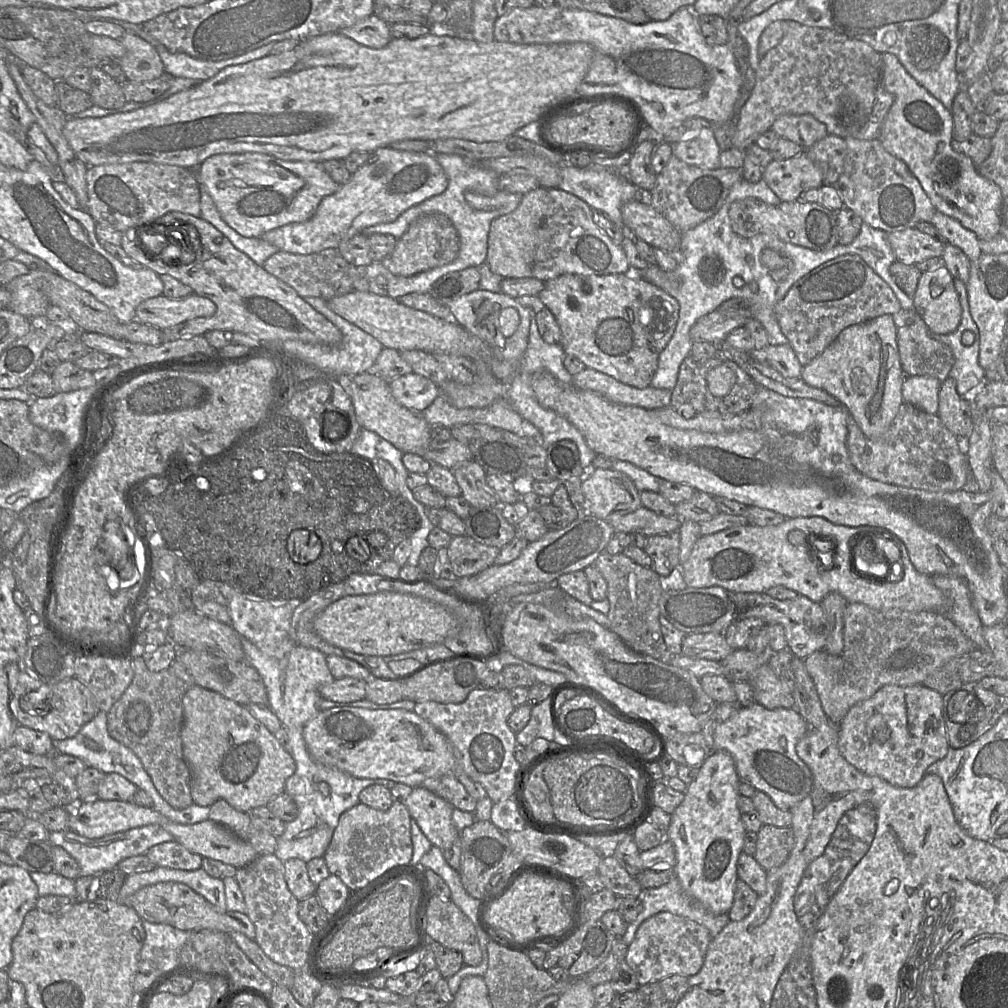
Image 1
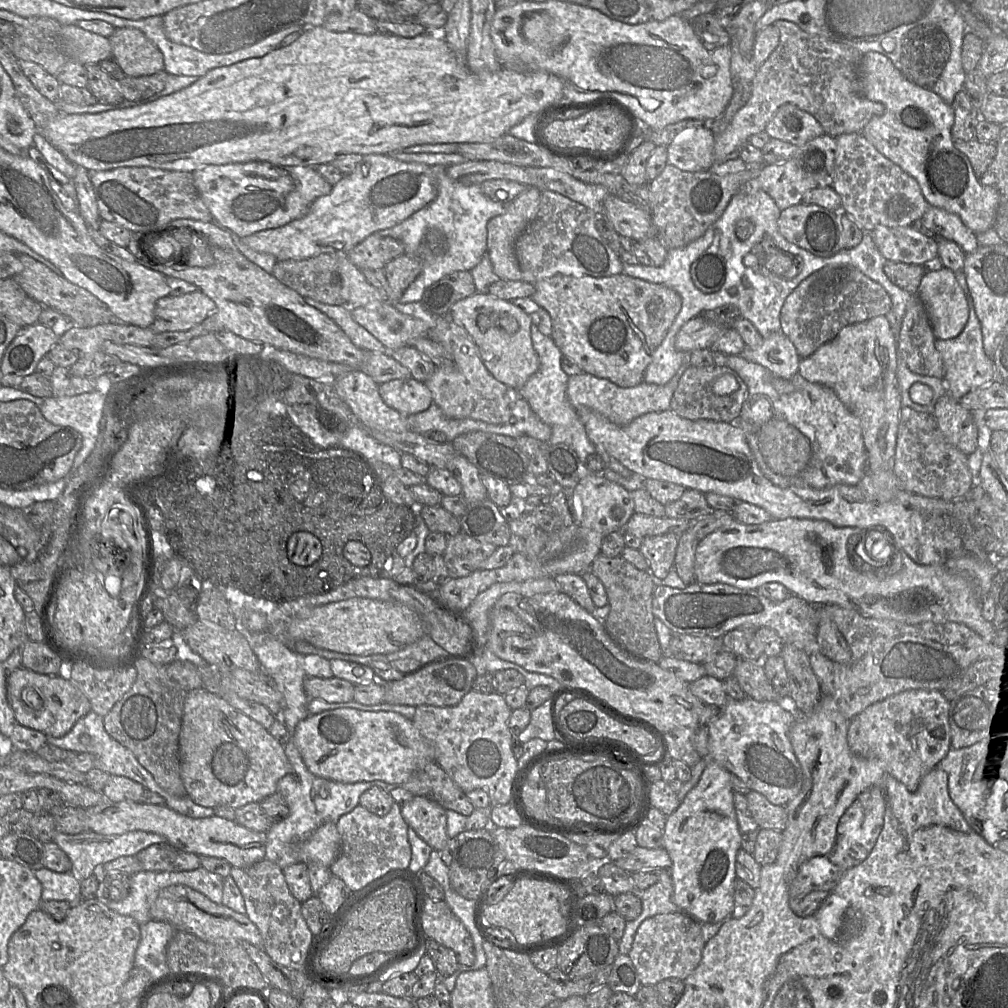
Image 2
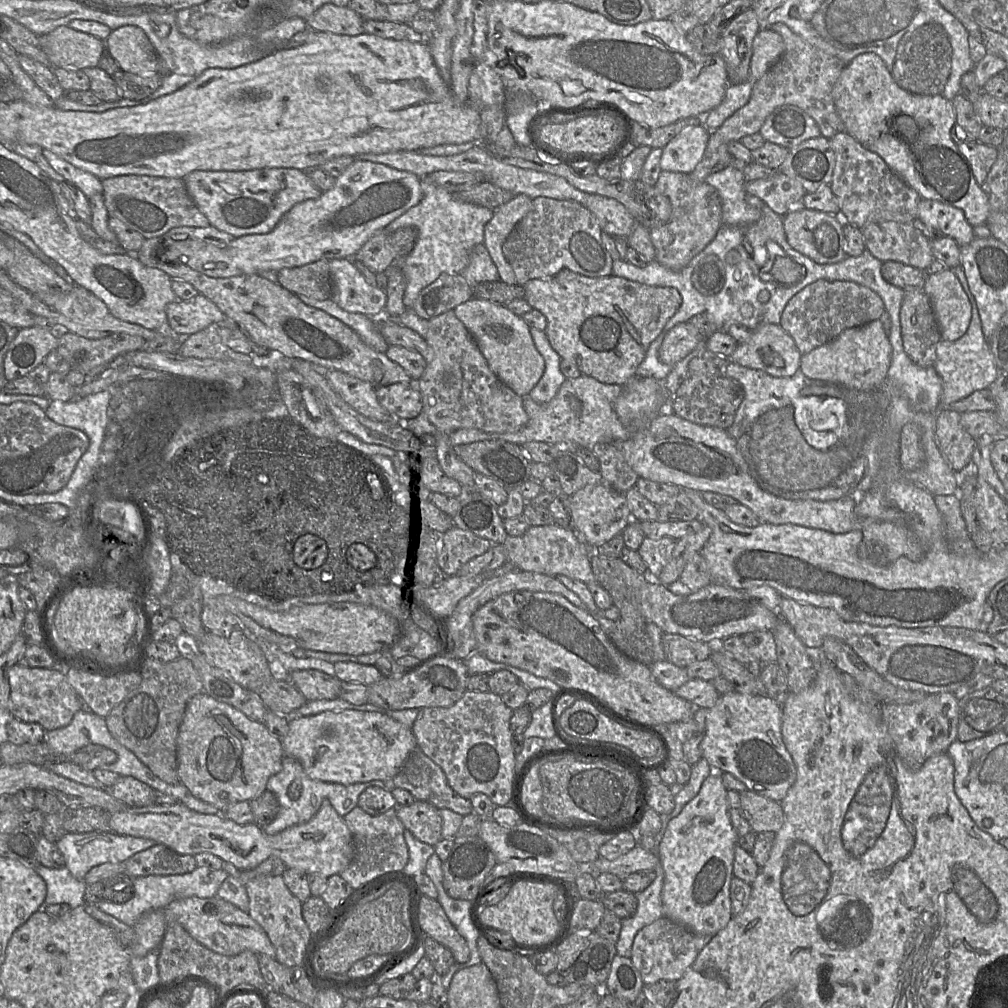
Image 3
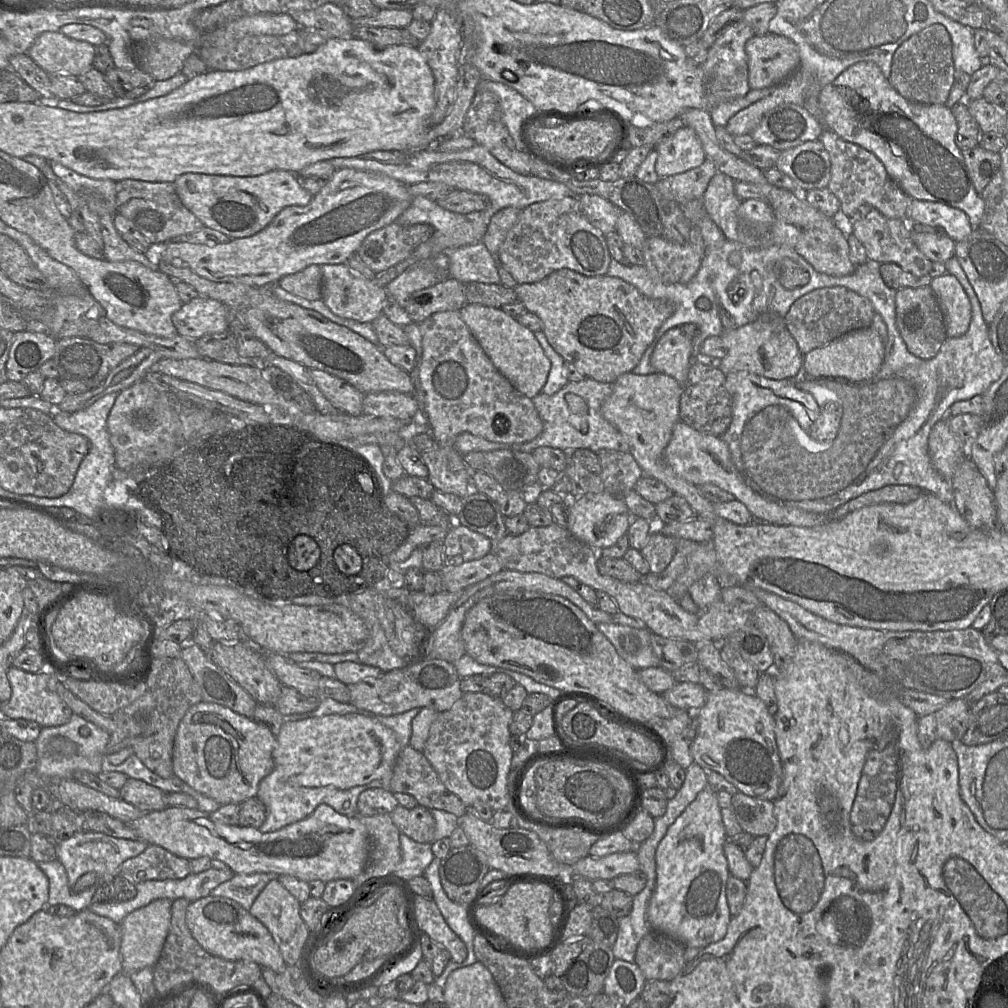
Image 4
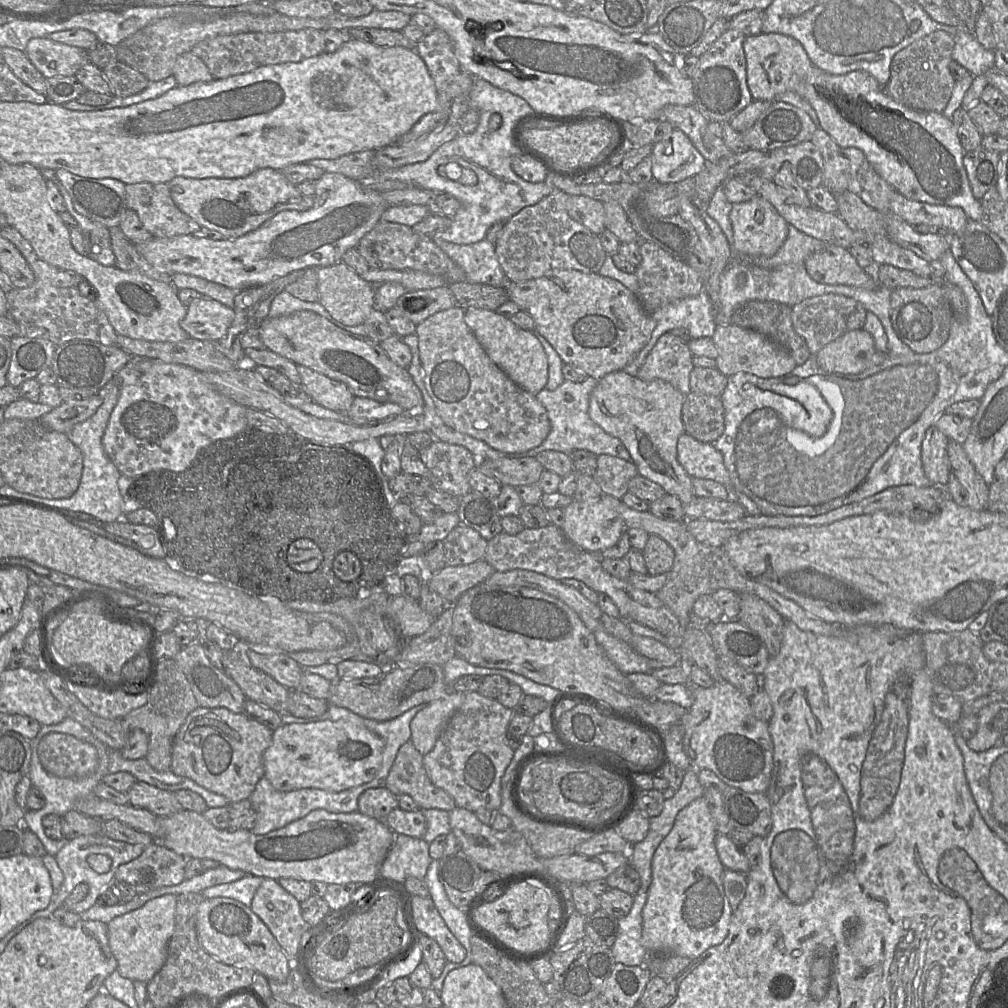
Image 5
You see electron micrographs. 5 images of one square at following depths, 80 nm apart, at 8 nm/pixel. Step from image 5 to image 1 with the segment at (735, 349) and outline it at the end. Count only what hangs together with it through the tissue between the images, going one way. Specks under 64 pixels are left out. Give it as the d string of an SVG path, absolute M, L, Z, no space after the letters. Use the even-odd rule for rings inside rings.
M790 343L768 345L761 351L752 351L757 359L765 361L777 370L784 378L799 378L803 366L800 364Z

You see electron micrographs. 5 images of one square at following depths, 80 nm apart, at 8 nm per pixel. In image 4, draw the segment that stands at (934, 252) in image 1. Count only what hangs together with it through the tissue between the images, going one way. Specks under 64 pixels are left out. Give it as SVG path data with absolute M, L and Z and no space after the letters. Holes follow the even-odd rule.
M861 205L847 224L848 230L863 244L868 259L880 264L894 263L904 271L921 277L928 275L932 262L914 244L912 233L912 222L909 219L892 219L882 215L871 205Z

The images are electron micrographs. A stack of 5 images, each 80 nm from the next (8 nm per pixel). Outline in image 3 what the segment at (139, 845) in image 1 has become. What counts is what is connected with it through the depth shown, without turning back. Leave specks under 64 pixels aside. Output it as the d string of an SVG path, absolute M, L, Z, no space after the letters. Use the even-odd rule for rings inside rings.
M93 831L85 833L67 832L57 841L56 846L63 854L65 858L65 866L69 869L71 874L75 878L82 880L87 872L93 867L107 862L124 862L134 854L146 850L155 844L158 843L147 838L119 835L115 832Z

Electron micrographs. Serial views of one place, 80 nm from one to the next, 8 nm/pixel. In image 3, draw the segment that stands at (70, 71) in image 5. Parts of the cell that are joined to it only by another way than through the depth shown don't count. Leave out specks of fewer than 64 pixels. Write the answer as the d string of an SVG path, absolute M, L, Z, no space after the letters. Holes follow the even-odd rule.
M66 25L40 36L40 47L52 68L78 70L98 67L106 52L105 41Z

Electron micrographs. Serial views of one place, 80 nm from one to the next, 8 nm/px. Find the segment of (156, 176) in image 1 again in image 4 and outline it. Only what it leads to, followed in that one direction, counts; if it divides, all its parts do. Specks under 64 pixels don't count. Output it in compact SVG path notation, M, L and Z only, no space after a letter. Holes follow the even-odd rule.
M126 179L116 182L116 214L130 220L150 244L169 242L204 227L179 199L171 182Z

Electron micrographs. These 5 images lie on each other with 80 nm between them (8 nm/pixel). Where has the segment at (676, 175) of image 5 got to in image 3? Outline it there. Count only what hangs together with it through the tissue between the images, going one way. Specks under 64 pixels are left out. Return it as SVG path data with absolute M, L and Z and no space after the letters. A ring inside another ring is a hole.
M703 124L684 127L663 147L661 170L691 173L702 160L709 137L710 131Z

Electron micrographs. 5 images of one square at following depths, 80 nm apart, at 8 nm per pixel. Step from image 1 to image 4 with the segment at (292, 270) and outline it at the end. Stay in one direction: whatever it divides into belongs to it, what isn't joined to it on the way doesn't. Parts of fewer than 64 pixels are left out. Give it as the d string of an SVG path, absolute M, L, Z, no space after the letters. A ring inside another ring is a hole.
M310 265L297 273L282 277L276 285L301 298L318 300L321 298L322 268L320 265Z

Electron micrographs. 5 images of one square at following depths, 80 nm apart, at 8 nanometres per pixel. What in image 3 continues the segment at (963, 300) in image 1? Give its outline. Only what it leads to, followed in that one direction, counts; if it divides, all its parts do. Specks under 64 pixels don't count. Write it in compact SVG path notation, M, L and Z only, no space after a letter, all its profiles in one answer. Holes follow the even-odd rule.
M961 265L951 269L957 276L971 304L971 321L966 333L956 341L940 340L936 349L936 360L932 366L942 381L942 397L938 411L949 407L955 401L965 398L974 391L988 388L998 377L999 370L996 367L989 341L982 331L981 319L976 300L969 288L964 270Z

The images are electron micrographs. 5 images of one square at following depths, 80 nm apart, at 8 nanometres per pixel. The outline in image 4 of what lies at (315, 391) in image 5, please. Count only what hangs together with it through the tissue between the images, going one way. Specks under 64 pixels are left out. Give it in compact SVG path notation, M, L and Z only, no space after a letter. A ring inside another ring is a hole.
M309 369L309 374L325 398L340 412L352 416L362 414L364 394L342 378Z

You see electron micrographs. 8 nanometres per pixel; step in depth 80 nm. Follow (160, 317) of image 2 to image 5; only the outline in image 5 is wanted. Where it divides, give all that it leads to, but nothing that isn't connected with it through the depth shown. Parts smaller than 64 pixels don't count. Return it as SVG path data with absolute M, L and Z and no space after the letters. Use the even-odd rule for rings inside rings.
M200 296L186 306L181 327L189 338L216 341L225 336L234 317L232 308L214 299Z

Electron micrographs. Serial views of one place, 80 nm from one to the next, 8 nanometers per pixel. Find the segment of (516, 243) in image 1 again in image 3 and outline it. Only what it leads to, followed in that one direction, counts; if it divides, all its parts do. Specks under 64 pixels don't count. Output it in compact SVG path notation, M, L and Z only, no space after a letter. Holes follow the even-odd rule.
M525 194L515 195L510 201L494 210L493 216L484 228L484 241L500 280L517 284L515 273L503 254L503 243L519 221L531 210L532 201Z

